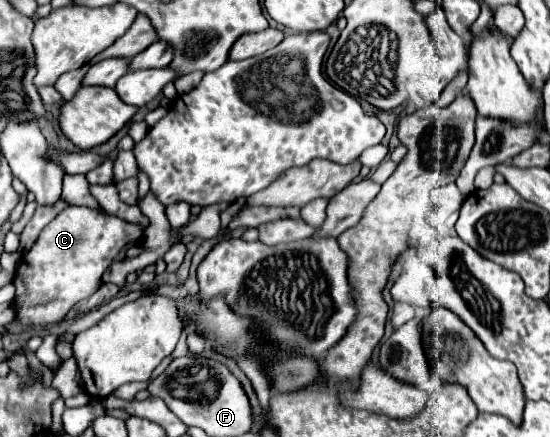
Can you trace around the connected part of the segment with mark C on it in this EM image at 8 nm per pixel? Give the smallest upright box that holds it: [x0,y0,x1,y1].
[16,206,144,324]

